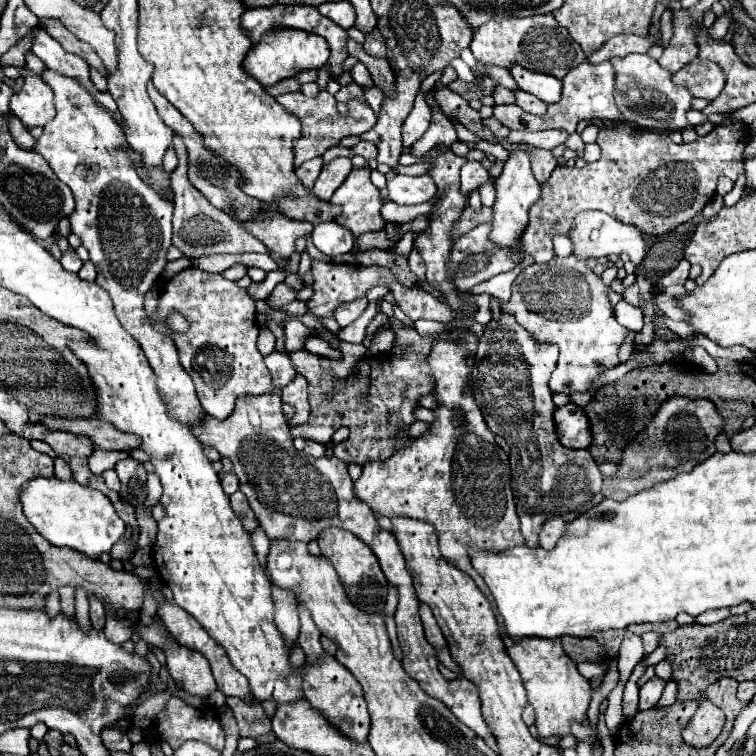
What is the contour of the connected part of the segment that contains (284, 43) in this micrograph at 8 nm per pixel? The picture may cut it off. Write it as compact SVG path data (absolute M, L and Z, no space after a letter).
M273 28L263 36L261 42L257 42L251 52L247 54L243 66L245 70L265 88L273 86L285 78L295 76L297 72L311 70L311 68L321 68L329 60L329 46L325 44L325 38L317 34L309 34L303 30L289 30L289 28Z

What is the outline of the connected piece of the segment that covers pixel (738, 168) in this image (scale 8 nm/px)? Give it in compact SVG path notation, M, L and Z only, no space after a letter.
M729 116L723 118L721 124L717 124L707 136L697 138L691 144L675 144L667 134L641 130L621 120L613 122L613 126L603 126L597 138L601 146L601 158L597 162L585 164L583 168L557 166L551 172L549 180L541 184L541 200L531 206L529 228L521 238L525 256L533 256L535 262L549 262L555 256L551 238L555 234L569 234L569 224L573 224L573 216L581 210L603 210L609 216L621 220L623 224L631 224L649 236L661 236L675 230L681 224L691 222L715 196L717 178L721 174L735 180L743 172L741 154L749 142L749 136L749 126Z

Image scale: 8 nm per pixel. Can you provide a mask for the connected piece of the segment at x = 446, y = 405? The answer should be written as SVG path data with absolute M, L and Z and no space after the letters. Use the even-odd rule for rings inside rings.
M463 330L461 342L433 344L433 350L425 360L435 378L435 396L439 400L431 430L403 450L397 450L393 458L385 462L367 462L363 474L353 484L353 492L379 516L405 516L429 522L435 528L439 550L445 560L469 574L493 606L493 596L479 572L471 566L467 550L479 548L503 552L517 544L525 544L525 538L519 530L511 492L509 456L495 444L495 436L489 432L473 396L465 394L469 382L467 376L471 374L467 354L475 354L477 344L479 340L467 330ZM455 406L463 408L465 414L455 412ZM455 416L463 418L467 426L455 428Z

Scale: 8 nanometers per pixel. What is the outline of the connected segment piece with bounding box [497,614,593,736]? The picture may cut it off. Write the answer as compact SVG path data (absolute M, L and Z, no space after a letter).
M497 614L499 620L499 630L501 630L501 638L505 642L507 654L511 656L513 664L517 666L525 692L527 692L527 700L529 704L535 708L535 726L539 736L551 736L551 734L569 734L569 722L571 720L583 720L591 702L591 684L589 680L585 680L579 670L577 664L567 656L567 652L561 646L561 638L559 640L541 640L541 638L523 638L523 640L513 640L507 636L503 624L501 624L501 616Z

